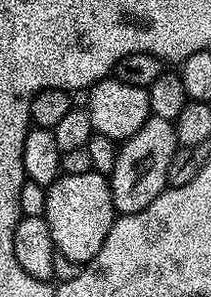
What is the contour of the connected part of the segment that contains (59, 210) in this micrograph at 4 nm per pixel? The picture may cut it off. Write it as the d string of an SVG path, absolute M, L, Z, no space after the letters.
M62 173L47 188L45 219L48 231L52 231L52 243L57 256L61 260L63 257L66 261L75 261L75 266L94 260L96 251L104 247L104 239L108 239L115 216L110 182L105 173Z

